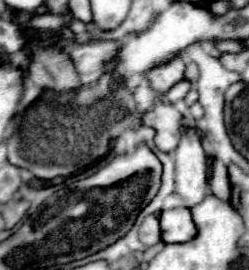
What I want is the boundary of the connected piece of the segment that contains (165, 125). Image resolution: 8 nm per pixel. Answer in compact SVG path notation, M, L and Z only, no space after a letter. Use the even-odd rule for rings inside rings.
M156 102L156 108L144 116L144 122L156 128L156 146L162 152L172 152L180 142L180 130L188 120L170 102Z

